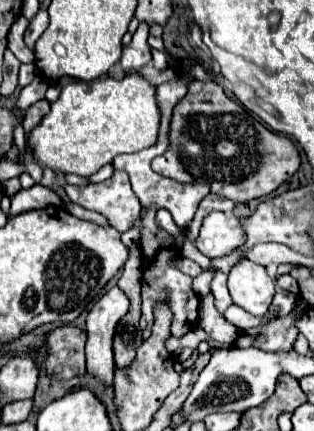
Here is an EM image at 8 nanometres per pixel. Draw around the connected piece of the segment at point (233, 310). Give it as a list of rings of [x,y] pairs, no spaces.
[[[229,306],[224,312],[225,320],[229,320],[231,324],[237,326],[239,330],[249,330],[249,328],[255,328],[255,326],[261,326],[261,324],[267,324],[271,320],[275,320],[277,316],[273,314],[265,314],[265,316],[251,316],[249,312],[245,312],[243,308],[239,306]]]

